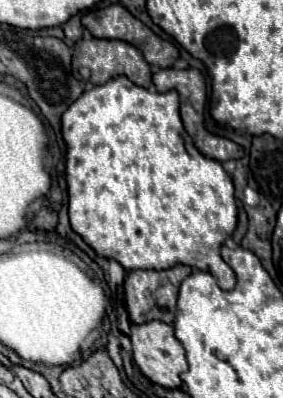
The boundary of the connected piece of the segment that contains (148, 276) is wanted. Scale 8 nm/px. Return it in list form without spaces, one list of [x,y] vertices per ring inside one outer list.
[[[176,265],[166,271],[128,271],[126,281],[124,281],[124,297],[126,297],[126,307],[130,321],[136,325],[150,323],[150,321],[164,321],[172,323],[174,313],[176,313],[176,299],[178,299],[178,287],[182,279],[186,279],[192,273],[192,267],[186,265]]]

